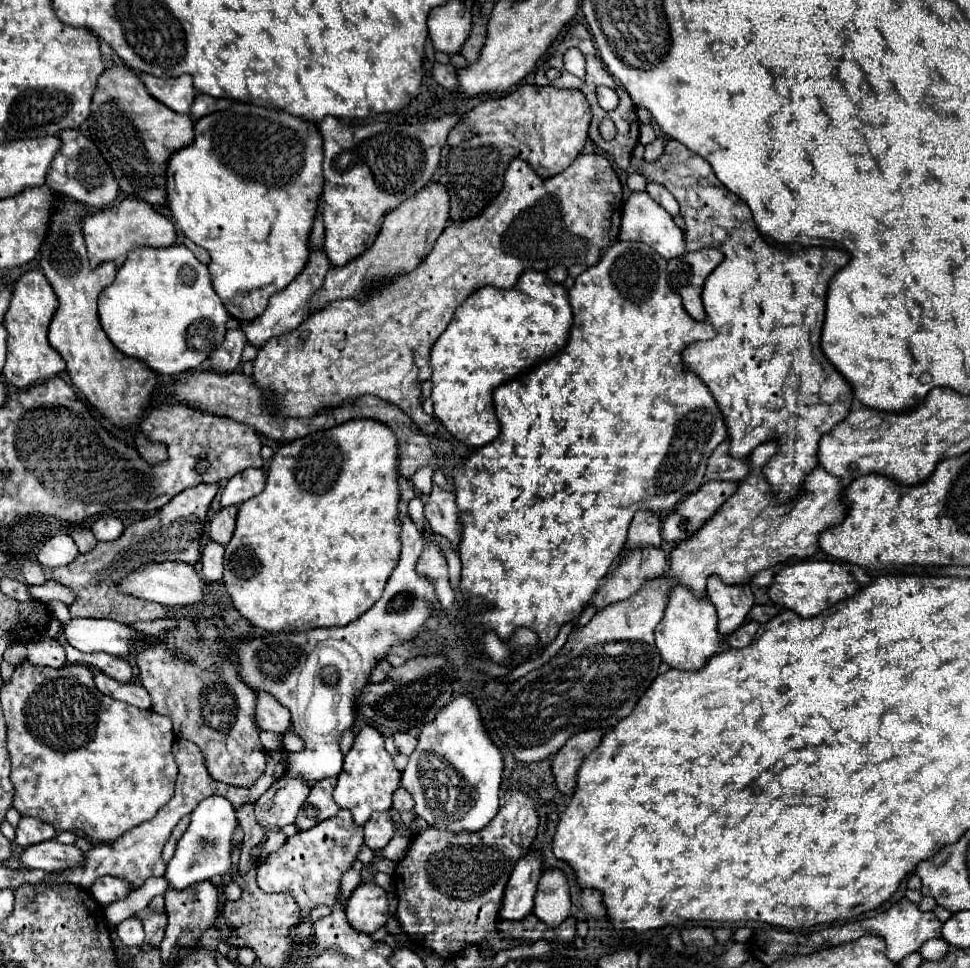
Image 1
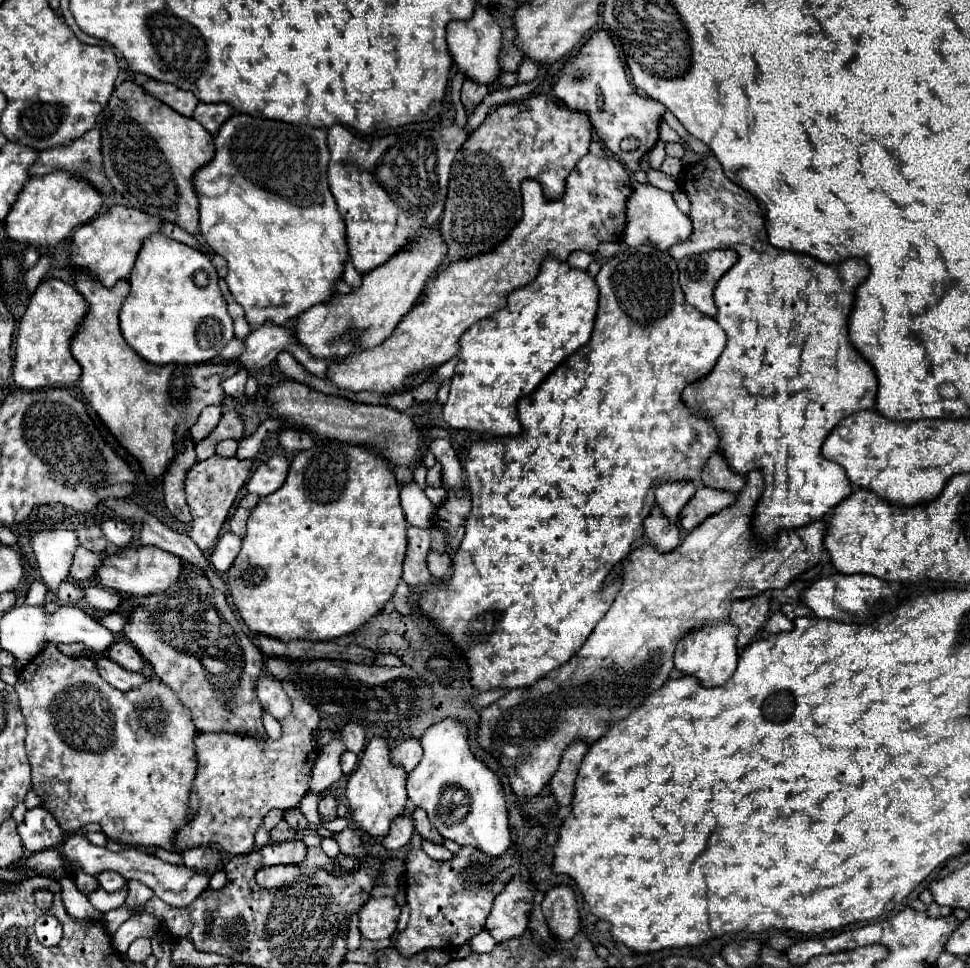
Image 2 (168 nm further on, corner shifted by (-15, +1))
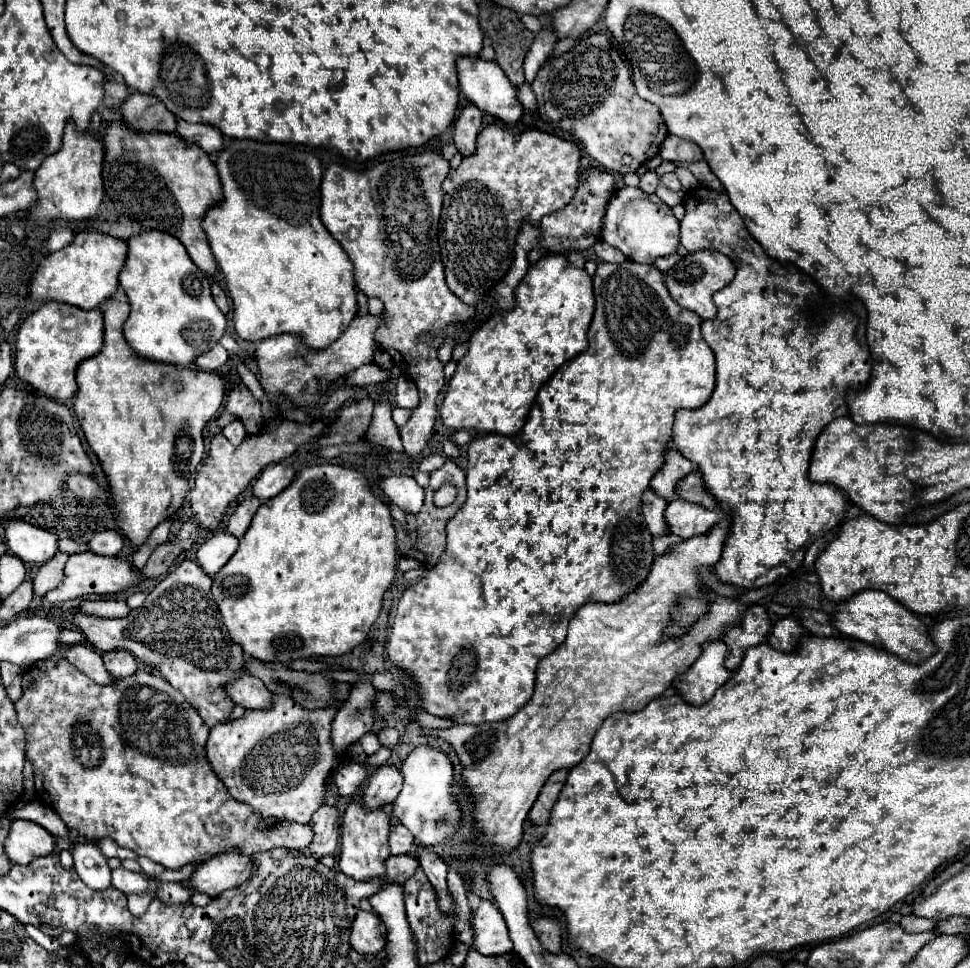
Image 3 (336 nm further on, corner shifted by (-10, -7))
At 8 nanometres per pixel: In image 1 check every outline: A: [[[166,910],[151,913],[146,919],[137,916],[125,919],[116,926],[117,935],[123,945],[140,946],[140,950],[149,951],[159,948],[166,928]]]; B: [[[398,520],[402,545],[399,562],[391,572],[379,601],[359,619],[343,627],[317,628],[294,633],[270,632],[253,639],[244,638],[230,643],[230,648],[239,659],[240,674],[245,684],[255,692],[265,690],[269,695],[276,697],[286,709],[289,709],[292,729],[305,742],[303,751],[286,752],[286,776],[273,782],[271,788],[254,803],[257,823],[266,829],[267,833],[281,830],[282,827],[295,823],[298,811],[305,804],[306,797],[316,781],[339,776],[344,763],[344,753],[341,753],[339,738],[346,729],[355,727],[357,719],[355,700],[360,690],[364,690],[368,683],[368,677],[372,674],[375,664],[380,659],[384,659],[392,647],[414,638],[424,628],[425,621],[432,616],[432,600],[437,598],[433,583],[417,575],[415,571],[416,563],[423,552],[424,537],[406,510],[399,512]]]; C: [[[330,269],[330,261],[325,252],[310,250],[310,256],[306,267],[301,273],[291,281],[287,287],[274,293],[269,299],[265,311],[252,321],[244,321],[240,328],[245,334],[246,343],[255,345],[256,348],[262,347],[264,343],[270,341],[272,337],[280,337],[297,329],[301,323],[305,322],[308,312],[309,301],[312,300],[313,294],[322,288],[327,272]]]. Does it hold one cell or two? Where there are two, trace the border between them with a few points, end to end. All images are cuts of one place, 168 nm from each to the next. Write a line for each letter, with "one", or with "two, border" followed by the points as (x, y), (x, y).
A: two, border (142, 921), (144, 939), (141, 945)
B: two, border (286, 776), (301, 776), (312, 784)
C: one

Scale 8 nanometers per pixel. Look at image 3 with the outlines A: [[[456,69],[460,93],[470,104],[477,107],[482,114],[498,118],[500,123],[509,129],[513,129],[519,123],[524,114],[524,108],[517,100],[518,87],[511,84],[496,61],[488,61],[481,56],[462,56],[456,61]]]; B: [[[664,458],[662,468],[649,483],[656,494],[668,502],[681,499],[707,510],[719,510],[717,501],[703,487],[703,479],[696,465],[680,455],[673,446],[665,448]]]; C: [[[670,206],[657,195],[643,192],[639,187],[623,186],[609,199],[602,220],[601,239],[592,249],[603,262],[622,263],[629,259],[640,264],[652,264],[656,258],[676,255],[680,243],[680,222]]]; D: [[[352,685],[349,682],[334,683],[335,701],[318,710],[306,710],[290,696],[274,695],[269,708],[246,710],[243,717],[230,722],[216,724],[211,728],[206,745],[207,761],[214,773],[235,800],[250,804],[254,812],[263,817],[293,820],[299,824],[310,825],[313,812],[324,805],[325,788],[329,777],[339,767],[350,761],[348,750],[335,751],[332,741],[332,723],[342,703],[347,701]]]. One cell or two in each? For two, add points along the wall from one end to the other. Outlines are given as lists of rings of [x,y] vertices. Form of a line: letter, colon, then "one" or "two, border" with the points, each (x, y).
A: one
B: two, border (696, 470), (684, 475), (674, 484), (675, 493), (679, 498)
C: two, border (601, 239), (617, 247), (628, 258)
D: one

